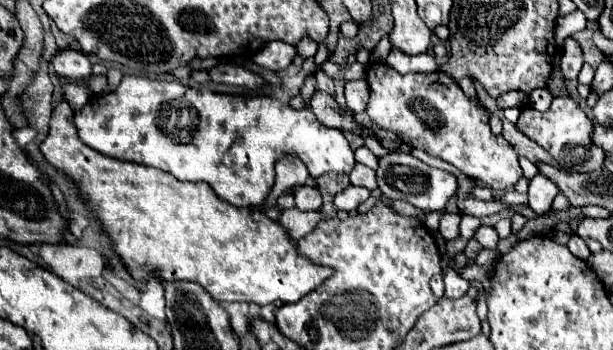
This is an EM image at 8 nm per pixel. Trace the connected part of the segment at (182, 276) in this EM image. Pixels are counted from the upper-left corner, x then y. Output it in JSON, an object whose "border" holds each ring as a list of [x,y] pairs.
{"border":[[[60,102],[60,104],[54,108],[52,120],[50,120],[50,132],[48,132],[46,140],[40,144],[40,152],[44,154],[44,158],[46,158],[58,172],[62,172],[66,178],[70,178],[70,180],[74,182],[74,186],[78,188],[78,198],[90,208],[90,212],[94,214],[94,218],[100,222],[102,234],[112,242],[114,252],[116,252],[118,258],[122,260],[124,268],[128,270],[128,274],[130,274],[132,280],[134,280],[134,286],[136,286],[140,292],[146,290],[148,280],[154,278],[154,280],[162,282],[162,276],[164,276],[164,282],[180,282],[180,280],[184,280],[184,282],[196,282],[196,284],[200,284],[216,302],[256,302],[256,304],[264,306],[264,304],[270,304],[270,302],[276,302],[276,300],[278,300],[278,302],[284,302],[284,304],[286,304],[286,302],[296,302],[296,300],[300,300],[302,296],[306,296],[308,292],[312,292],[316,286],[320,286],[320,282],[324,282],[324,278],[328,278],[328,276],[332,274],[332,270],[328,270],[328,268],[310,264],[310,262],[306,262],[306,258],[298,258],[296,248],[290,244],[290,238],[288,238],[286,230],[280,228],[278,222],[270,220],[270,218],[268,218],[264,212],[260,212],[260,210],[252,212],[250,208],[236,208],[236,206],[232,206],[232,204],[220,200],[220,198],[214,194],[214,190],[212,190],[206,182],[198,182],[198,184],[196,184],[196,182],[180,182],[180,180],[176,180],[172,174],[160,172],[158,168],[150,168],[150,166],[134,164],[134,162],[122,162],[122,160],[116,160],[116,158],[110,158],[110,156],[104,156],[104,154],[92,150],[90,146],[86,146],[86,144],[78,138],[76,126],[74,126],[74,112],[70,110],[70,106],[68,106],[66,102]]]}

